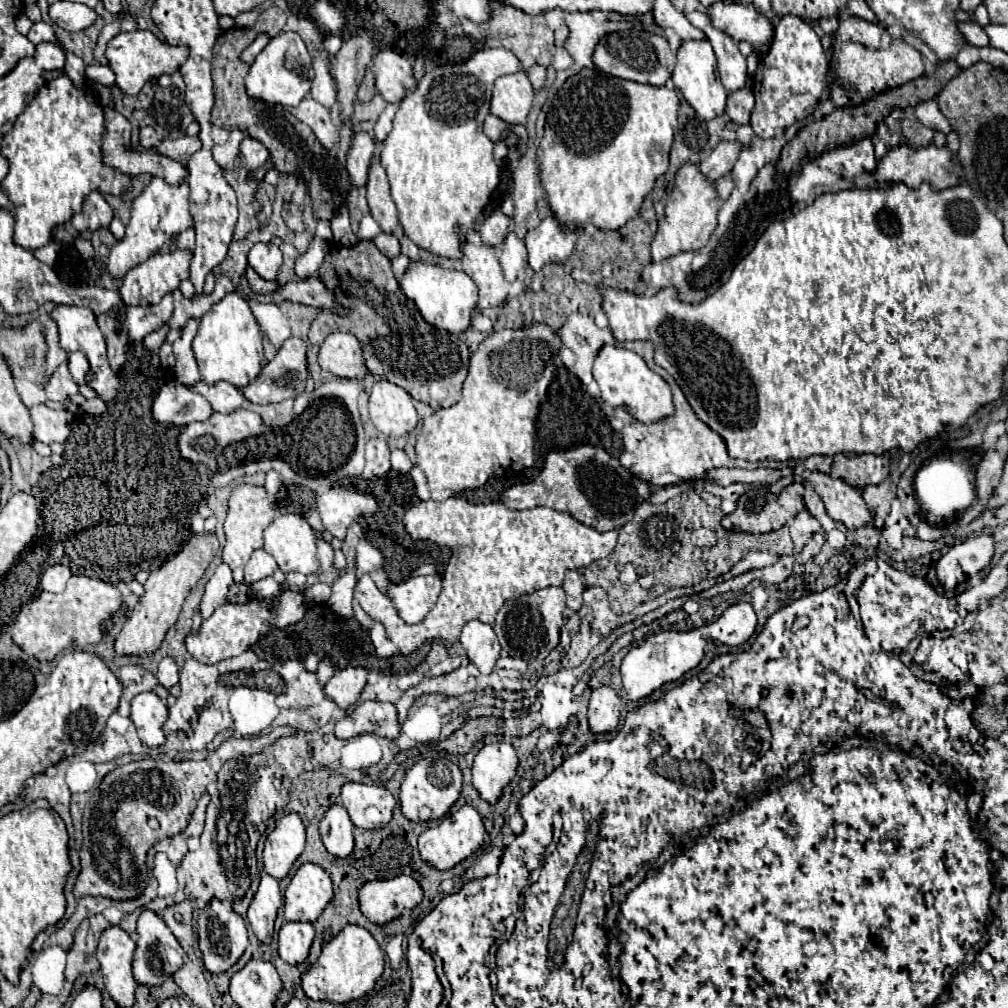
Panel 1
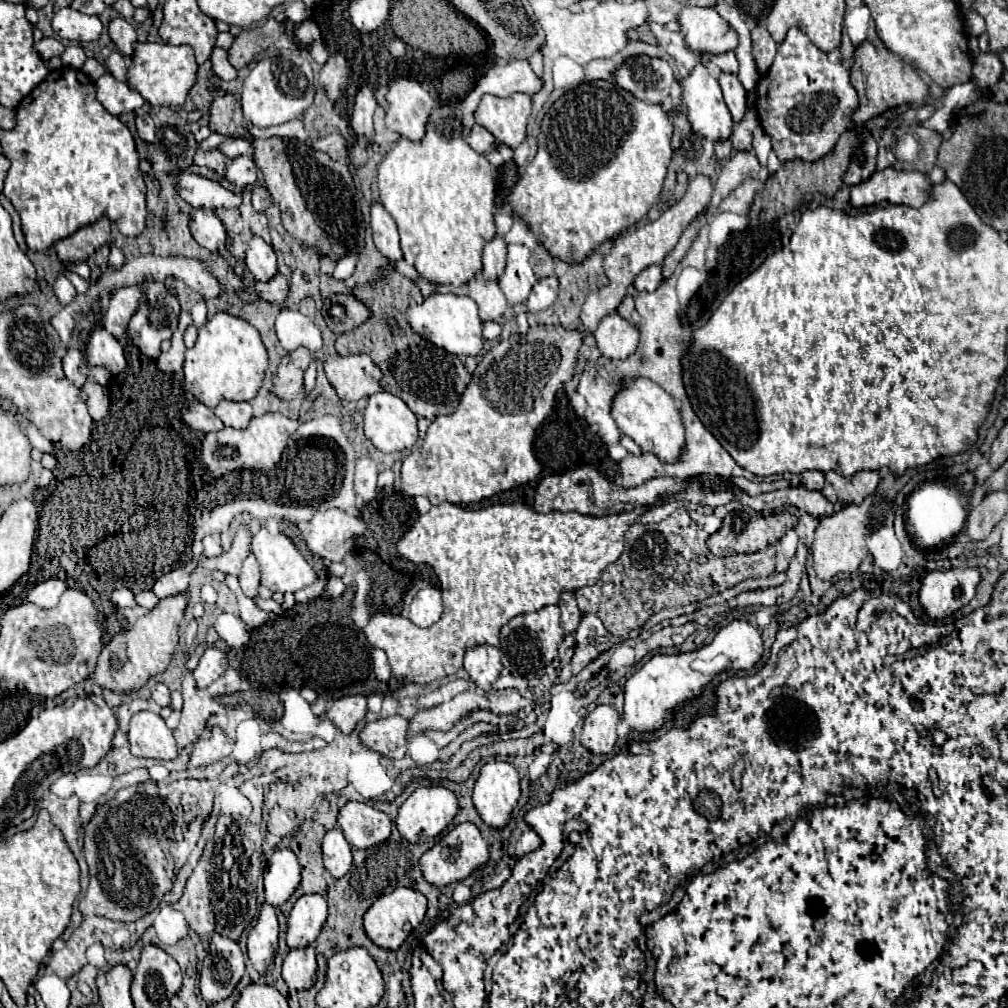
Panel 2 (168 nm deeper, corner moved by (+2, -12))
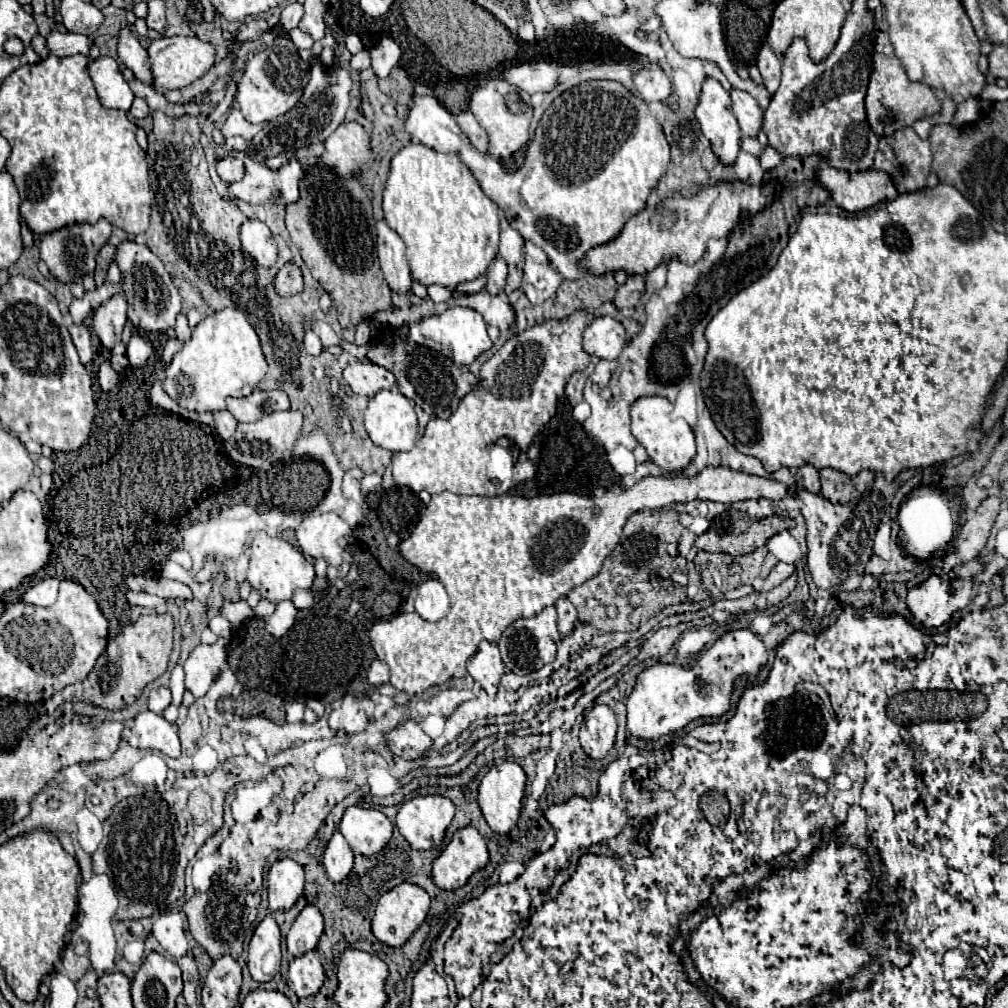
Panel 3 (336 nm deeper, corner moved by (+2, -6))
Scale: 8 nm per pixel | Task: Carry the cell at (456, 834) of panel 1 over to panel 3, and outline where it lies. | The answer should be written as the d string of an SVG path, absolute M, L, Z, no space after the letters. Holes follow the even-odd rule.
M466 826L454 832L448 846L434 858L432 880L442 890L454 890L464 886L466 880L488 864L486 840L474 826Z

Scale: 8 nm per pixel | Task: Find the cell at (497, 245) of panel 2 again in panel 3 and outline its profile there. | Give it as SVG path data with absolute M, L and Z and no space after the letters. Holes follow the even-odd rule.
M498 256L498 258L490 264L490 268L488 268L488 272L486 272L486 278L488 278L486 288L488 288L490 294L498 294L498 292L504 288L504 284L506 284L506 262L504 262L504 258Z

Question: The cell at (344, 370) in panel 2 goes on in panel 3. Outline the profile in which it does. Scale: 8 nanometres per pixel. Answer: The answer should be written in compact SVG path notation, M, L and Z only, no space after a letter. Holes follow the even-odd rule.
M354 362L344 368L344 380L354 394L374 396L378 390L390 390L396 384L396 378L390 370L372 364L372 362Z

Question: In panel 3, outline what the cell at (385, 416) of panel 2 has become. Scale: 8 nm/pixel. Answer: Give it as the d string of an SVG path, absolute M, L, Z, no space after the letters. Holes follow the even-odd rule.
M396 388L392 390L382 390L374 398L370 398L368 408L364 412L364 424L370 440L386 450L392 452L406 452L416 444L416 434L418 434L418 422L416 422L416 412L410 400L400 394Z

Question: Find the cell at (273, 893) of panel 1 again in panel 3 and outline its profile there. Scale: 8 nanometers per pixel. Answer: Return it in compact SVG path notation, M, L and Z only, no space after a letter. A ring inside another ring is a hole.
M268 914L248 944L248 970L256 982L268 982L280 970L280 928Z

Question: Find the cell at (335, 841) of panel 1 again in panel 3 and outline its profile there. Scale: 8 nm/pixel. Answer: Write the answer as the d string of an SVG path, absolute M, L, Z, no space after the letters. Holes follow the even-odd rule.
M336 830L324 850L324 868L328 878L332 882L342 882L352 870L352 864L354 864L354 852L344 840L344 836Z

